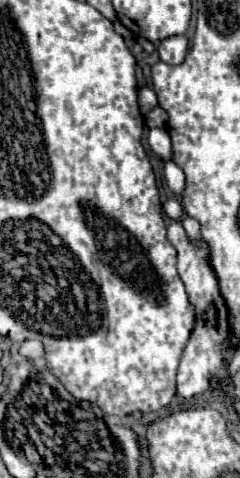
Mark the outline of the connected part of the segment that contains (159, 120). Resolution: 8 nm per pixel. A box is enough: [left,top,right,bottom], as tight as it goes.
[145,106,167,128]

